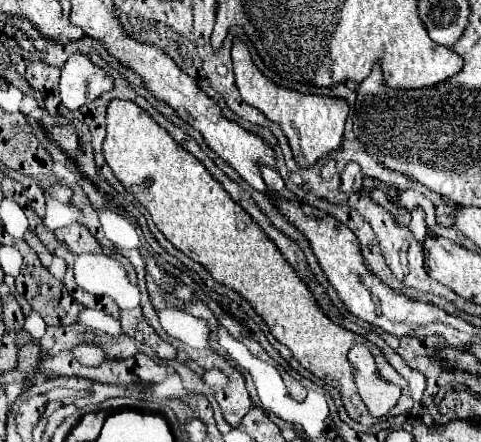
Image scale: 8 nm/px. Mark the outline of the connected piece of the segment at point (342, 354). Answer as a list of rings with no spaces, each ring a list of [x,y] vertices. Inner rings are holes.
[[[112,100],[108,104],[104,158],[116,178],[126,186],[126,190],[132,192],[138,202],[142,202],[144,208],[152,214],[158,230],[180,252],[208,268],[214,280],[222,282],[228,288],[234,288],[238,294],[250,300],[254,310],[268,324],[272,336],[288,346],[294,358],[306,370],[340,390],[350,418],[358,420],[364,426],[372,426],[412,408],[414,402],[408,382],[388,364],[380,348],[376,348],[370,340],[334,324],[320,310],[310,288],[294,272],[278,246],[250,218],[250,214],[228,196],[222,184],[218,184],[218,180],[202,166],[202,162],[194,154],[186,152],[136,102]],[[358,342],[366,344],[372,350],[380,374],[392,384],[398,384],[398,388],[402,390],[398,404],[382,418],[370,416],[358,396],[354,380],[356,368],[348,360],[348,348]]]

